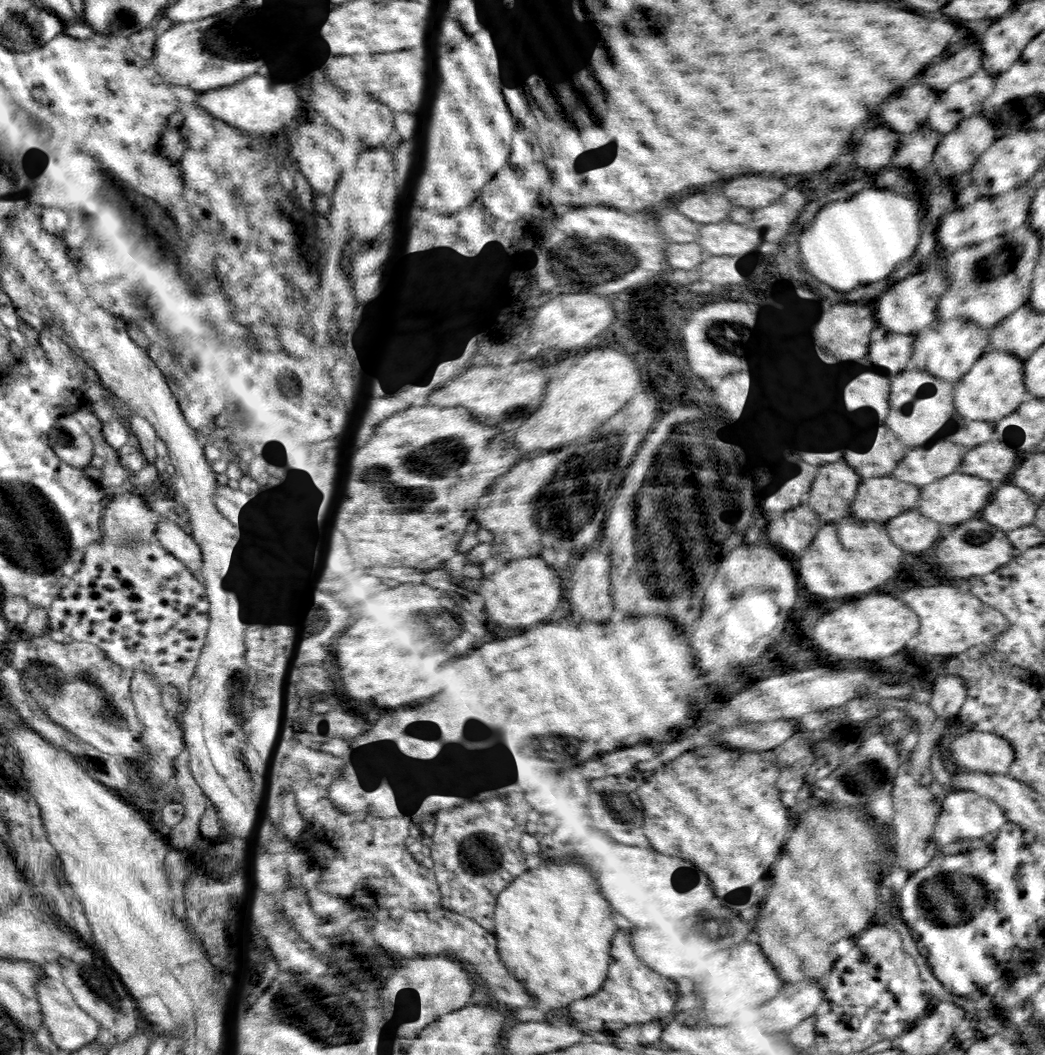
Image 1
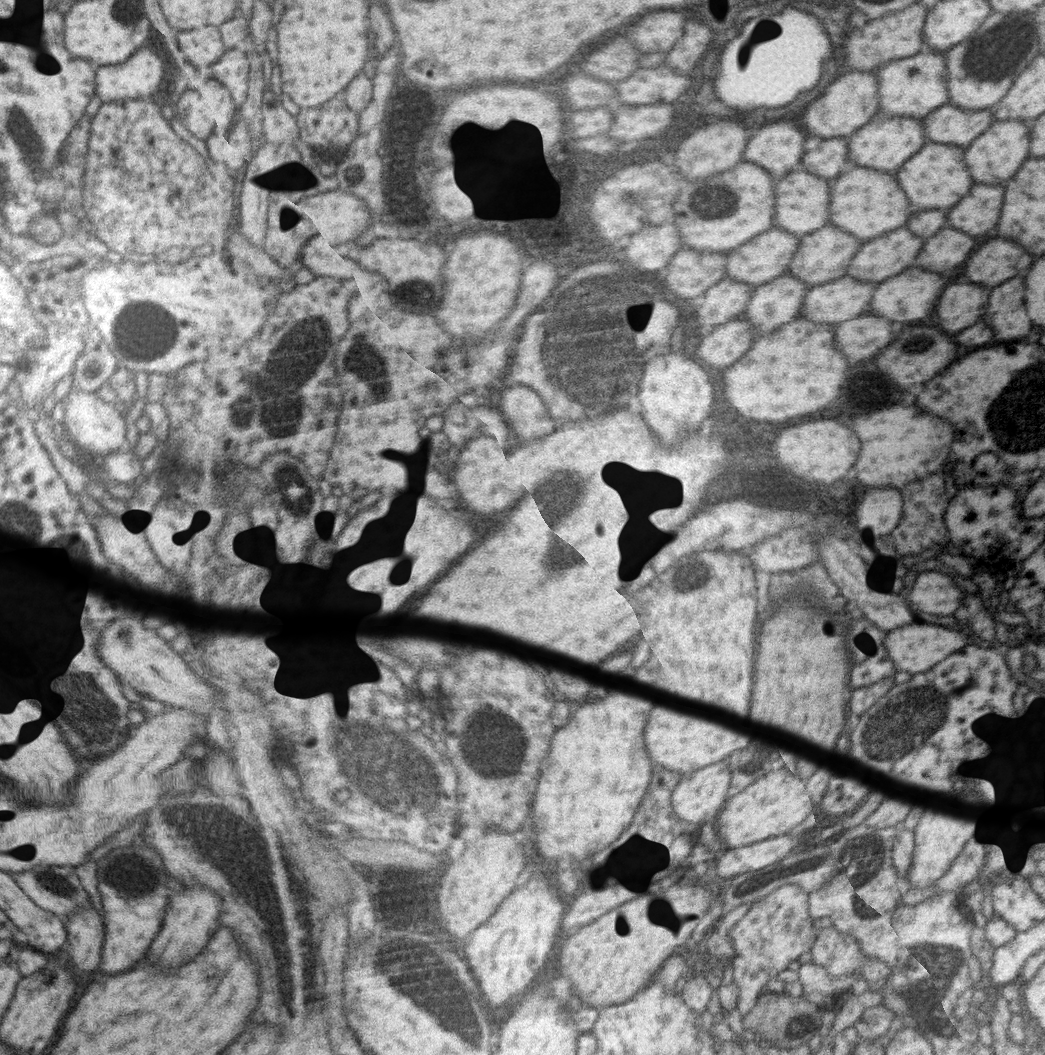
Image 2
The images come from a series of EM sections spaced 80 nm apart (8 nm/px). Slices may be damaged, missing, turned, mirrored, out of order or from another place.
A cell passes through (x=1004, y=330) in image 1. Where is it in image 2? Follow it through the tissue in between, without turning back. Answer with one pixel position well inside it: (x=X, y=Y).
(x=954, y=125)

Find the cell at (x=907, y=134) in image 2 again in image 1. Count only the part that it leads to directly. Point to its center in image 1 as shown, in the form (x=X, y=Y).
(x=951, y=350)

